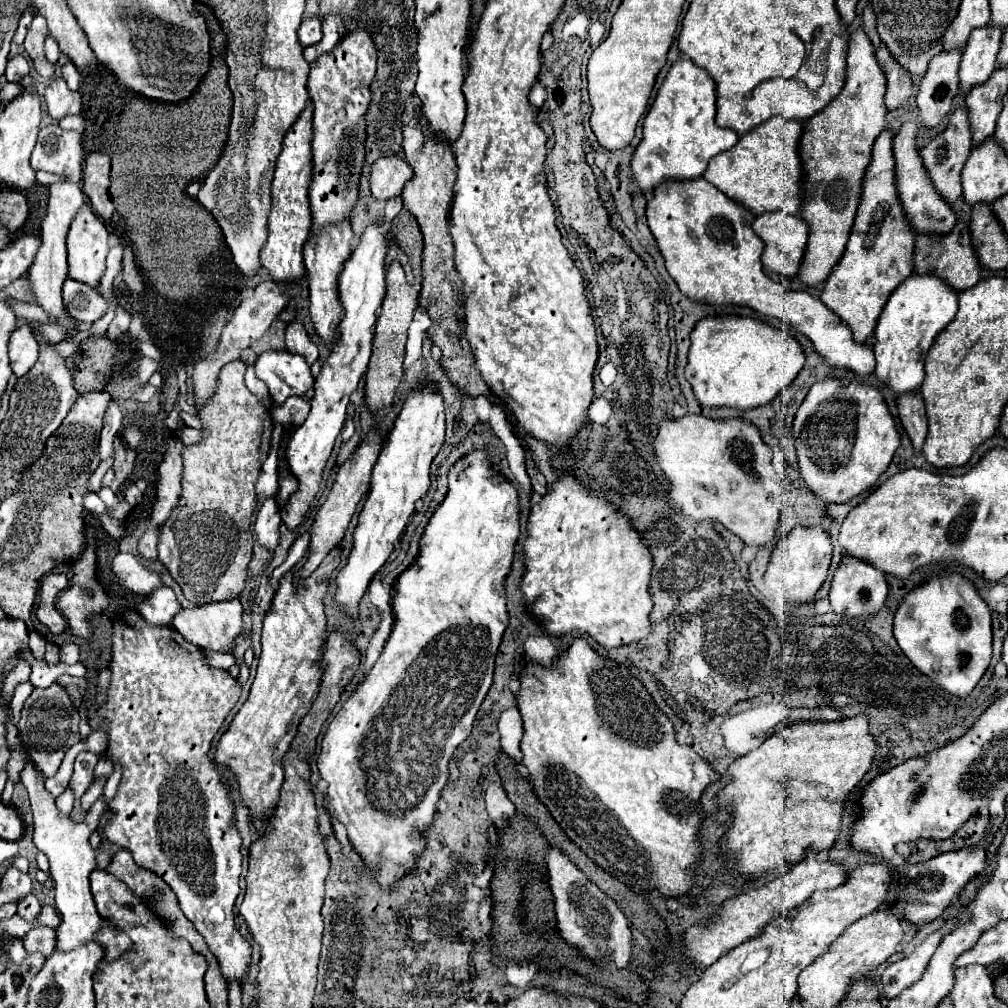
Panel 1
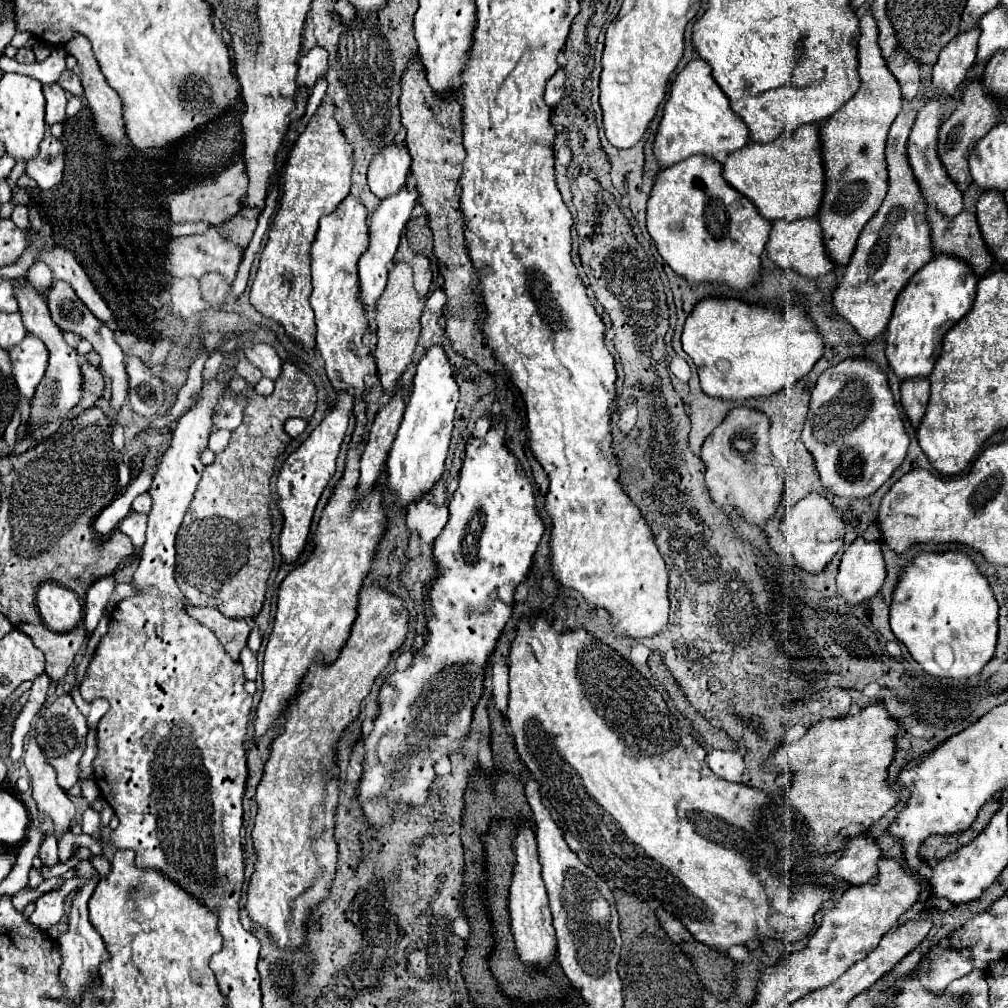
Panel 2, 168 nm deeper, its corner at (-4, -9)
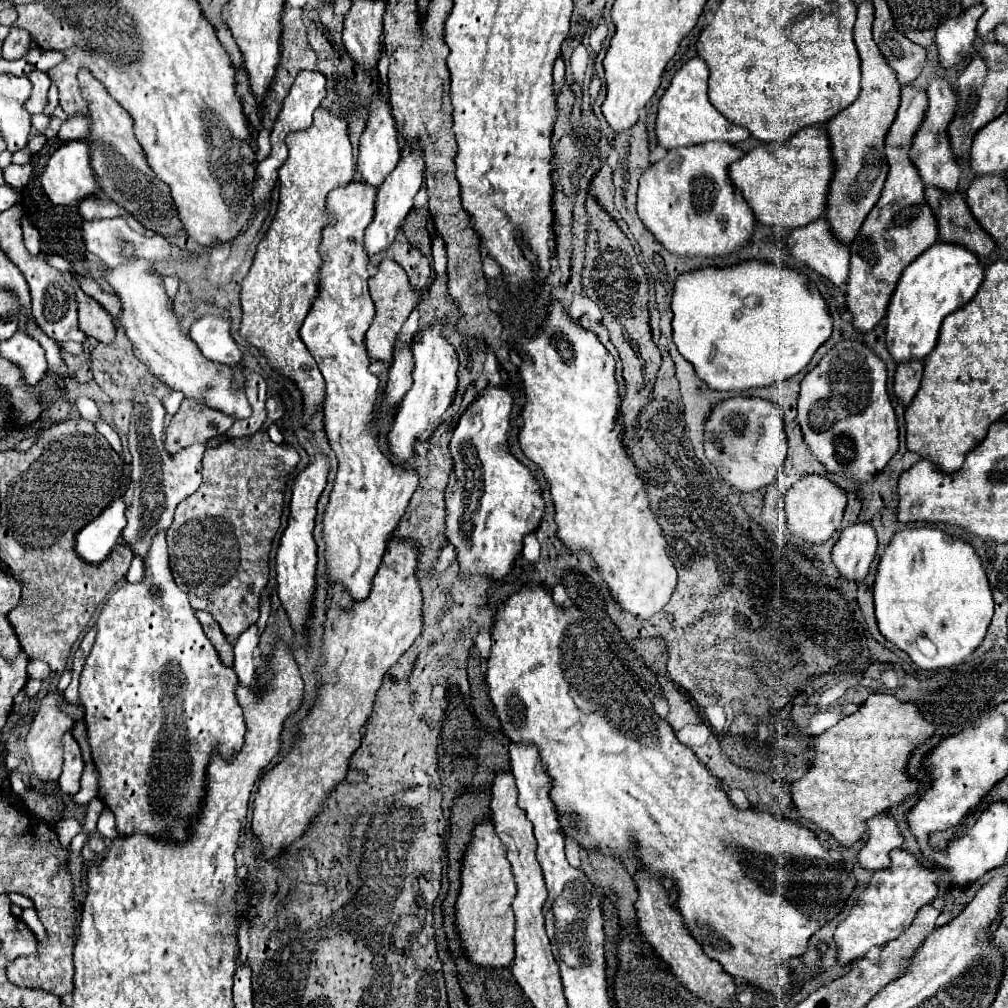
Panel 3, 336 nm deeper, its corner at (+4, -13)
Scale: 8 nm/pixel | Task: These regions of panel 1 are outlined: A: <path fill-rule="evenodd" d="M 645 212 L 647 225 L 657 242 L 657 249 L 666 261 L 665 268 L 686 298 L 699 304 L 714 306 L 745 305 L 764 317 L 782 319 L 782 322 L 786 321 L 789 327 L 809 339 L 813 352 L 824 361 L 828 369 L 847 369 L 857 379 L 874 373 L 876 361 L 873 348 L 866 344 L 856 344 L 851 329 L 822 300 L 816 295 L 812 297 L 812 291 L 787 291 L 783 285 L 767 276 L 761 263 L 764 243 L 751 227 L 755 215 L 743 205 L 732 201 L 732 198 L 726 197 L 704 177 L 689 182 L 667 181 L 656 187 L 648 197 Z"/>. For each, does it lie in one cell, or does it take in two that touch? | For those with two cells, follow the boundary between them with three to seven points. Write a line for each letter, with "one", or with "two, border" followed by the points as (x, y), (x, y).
A: one

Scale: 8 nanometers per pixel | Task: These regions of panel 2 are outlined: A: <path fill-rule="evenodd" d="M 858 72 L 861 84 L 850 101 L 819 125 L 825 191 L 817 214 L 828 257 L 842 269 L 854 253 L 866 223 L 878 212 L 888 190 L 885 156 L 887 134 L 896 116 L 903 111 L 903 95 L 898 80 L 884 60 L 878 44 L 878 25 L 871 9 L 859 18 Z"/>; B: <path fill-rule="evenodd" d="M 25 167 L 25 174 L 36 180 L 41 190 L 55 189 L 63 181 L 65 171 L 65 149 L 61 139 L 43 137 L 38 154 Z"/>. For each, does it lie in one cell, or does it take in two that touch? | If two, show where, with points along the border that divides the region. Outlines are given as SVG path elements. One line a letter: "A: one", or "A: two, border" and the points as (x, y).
A: one
B: one

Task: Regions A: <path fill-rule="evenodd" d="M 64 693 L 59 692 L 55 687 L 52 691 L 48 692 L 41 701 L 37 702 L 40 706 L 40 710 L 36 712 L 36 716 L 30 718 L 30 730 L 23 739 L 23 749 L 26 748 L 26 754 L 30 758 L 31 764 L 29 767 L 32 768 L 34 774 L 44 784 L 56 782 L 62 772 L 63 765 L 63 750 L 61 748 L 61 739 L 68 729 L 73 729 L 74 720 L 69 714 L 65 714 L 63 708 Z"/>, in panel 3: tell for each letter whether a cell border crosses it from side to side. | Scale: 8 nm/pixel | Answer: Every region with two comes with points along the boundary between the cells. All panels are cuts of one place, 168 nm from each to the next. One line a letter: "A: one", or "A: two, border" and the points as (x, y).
A: one

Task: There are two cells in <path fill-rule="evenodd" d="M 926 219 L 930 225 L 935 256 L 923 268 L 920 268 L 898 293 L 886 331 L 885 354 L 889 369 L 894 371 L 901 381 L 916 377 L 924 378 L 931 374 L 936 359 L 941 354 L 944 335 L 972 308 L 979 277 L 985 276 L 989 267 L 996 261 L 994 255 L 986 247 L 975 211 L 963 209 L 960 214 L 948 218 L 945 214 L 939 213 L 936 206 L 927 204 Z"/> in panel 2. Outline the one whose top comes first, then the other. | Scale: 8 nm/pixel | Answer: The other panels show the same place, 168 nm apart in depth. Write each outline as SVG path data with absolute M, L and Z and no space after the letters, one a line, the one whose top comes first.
M927 204L926 219L930 225L934 255L945 254L962 258L972 267L972 271L977 274L977 277L983 277L987 274L989 267L996 259L986 247L975 211L963 209L960 214L948 218L945 214L939 213L936 206Z
M933 256L898 293L886 331L886 358L899 380L924 378L939 358L946 332L969 312L976 298L979 277L962 258Z

